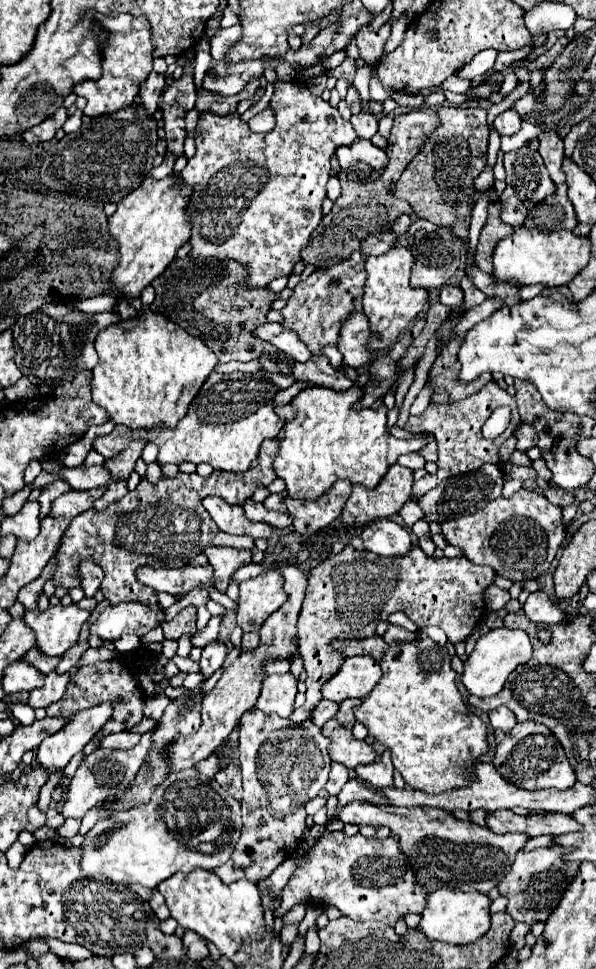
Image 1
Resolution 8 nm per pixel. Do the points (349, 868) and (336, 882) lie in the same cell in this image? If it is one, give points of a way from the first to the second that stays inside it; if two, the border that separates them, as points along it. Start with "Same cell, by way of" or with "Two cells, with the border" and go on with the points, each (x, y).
Same cell, by way of (344, 876)

